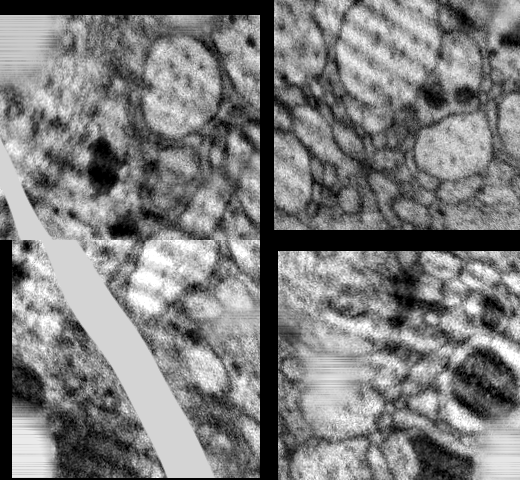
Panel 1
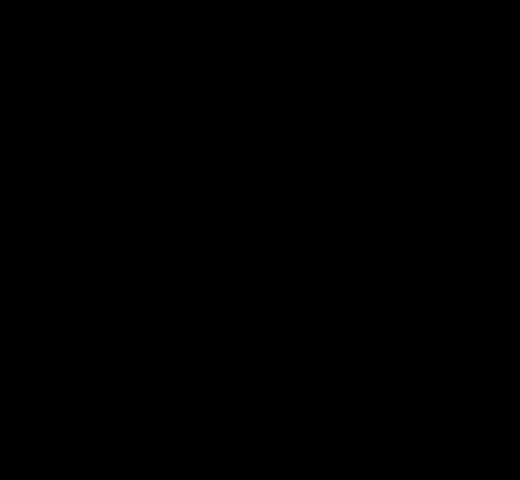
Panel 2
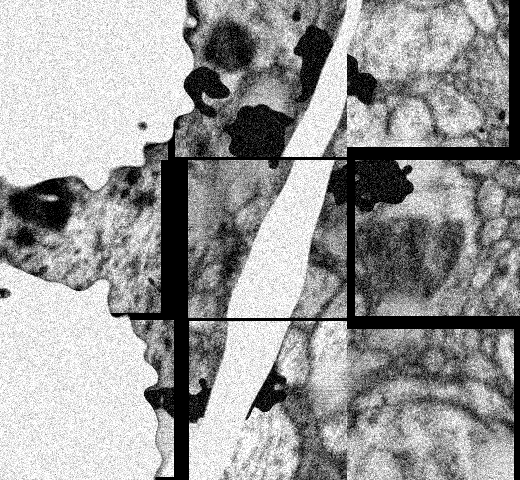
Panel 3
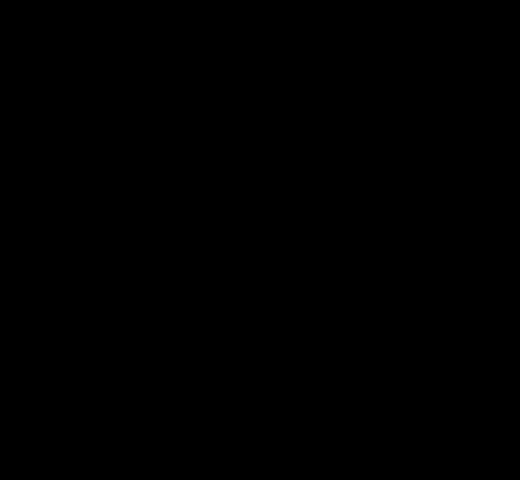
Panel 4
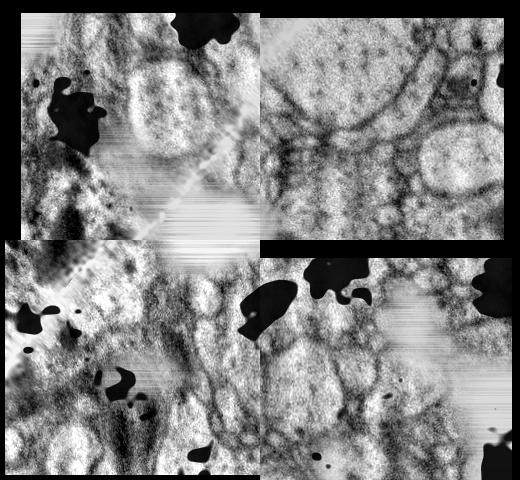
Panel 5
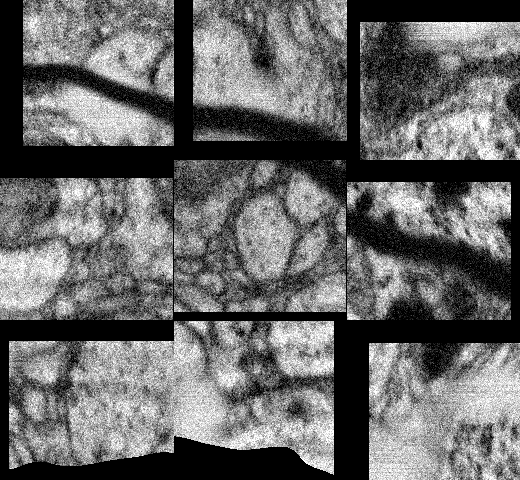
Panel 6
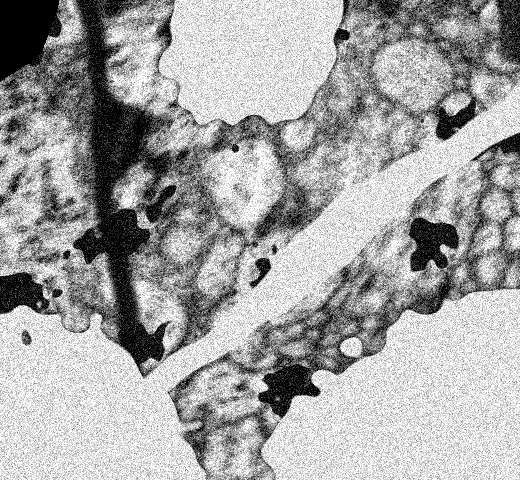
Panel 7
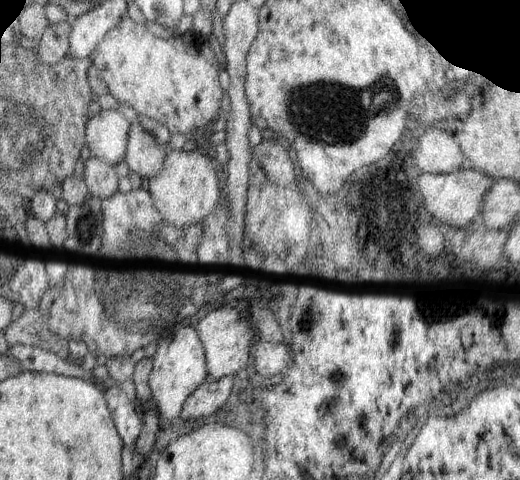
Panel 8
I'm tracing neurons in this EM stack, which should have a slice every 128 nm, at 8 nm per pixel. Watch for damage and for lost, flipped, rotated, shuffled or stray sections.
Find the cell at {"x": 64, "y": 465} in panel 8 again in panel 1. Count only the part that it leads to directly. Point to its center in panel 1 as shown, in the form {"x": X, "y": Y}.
{"x": 385, "y": 48}

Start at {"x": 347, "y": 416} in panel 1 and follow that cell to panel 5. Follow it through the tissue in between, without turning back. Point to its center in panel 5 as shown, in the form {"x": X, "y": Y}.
{"x": 302, "y": 396}

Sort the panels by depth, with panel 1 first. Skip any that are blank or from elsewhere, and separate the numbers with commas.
1, 7, 5, 6, 3, 8

